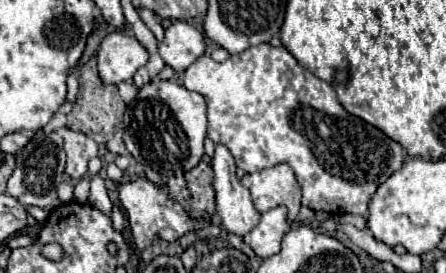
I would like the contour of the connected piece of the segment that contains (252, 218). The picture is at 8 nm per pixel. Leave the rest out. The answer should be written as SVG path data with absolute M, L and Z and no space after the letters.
M216 145L216 153L212 157L212 167L216 173L214 189L216 189L216 213L220 217L220 225L234 235L244 237L258 225L260 213L254 209L250 199L250 191L240 185L236 177L236 163L226 149L226 145Z

